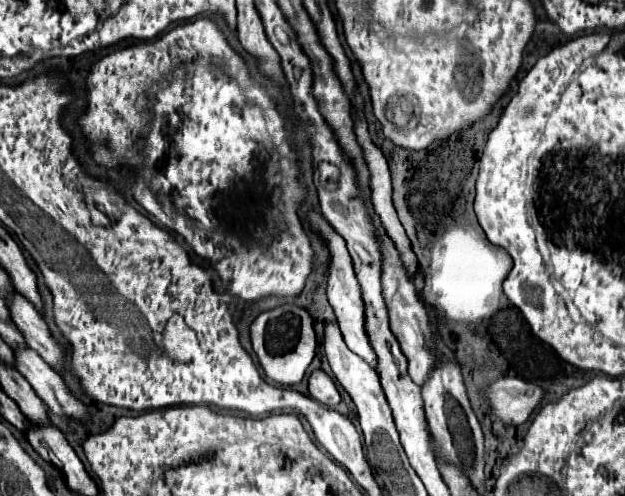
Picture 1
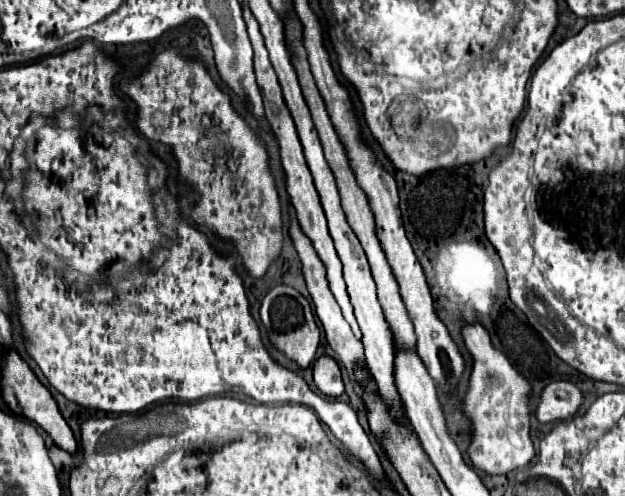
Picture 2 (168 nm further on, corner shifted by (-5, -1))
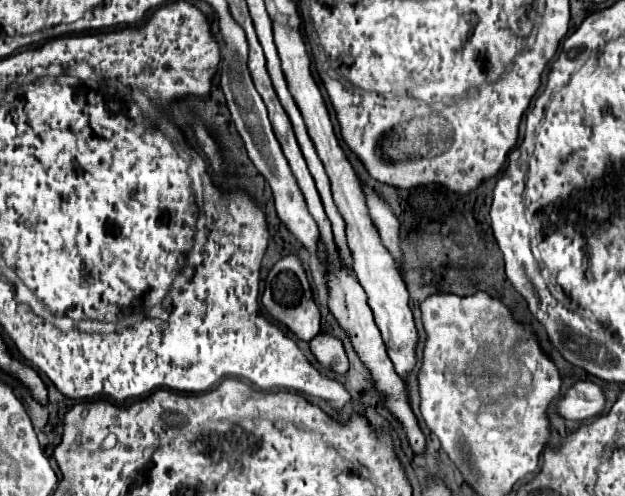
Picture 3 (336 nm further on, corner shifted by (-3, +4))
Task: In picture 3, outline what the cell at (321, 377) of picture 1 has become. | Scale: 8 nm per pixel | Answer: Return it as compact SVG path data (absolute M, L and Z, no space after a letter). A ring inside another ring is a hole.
M320 333L310 341L310 349L316 355L316 359L322 363L322 367L332 369L336 375L342 375L348 371L348 357L338 337Z

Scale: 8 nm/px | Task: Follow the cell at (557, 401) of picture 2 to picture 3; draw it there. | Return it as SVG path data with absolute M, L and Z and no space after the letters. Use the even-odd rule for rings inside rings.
M592 381L576 383L558 403L558 413L564 419L584 421L602 413L606 407L604 391Z

